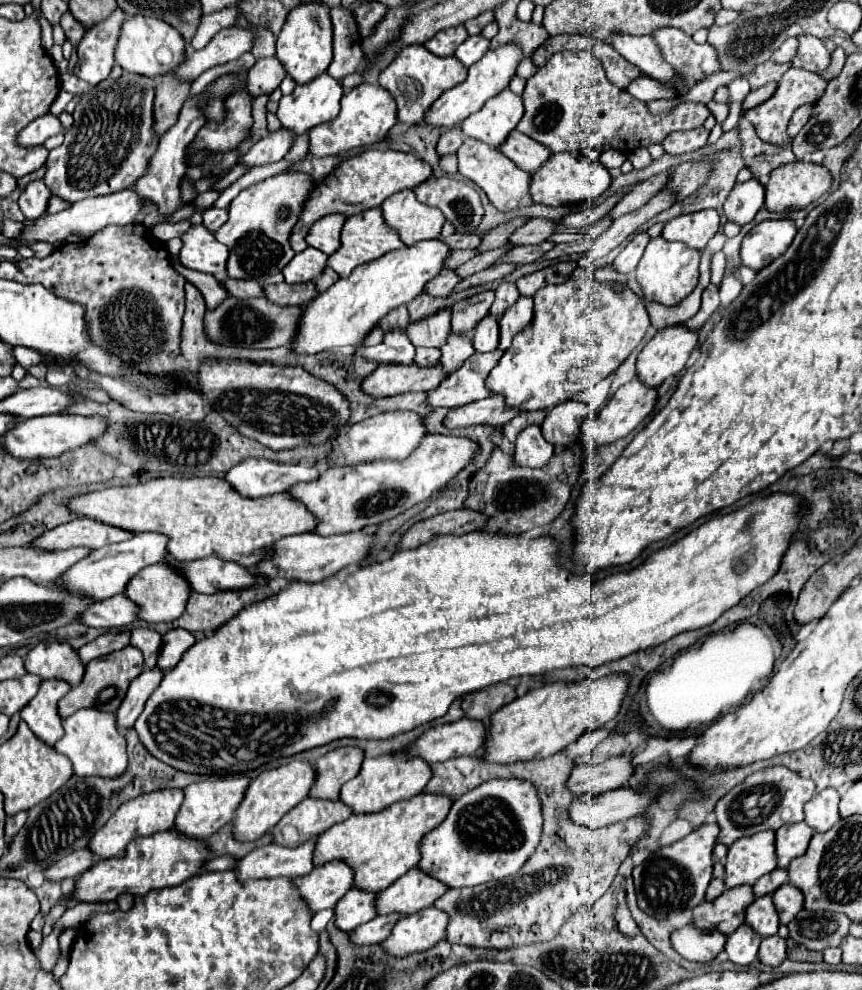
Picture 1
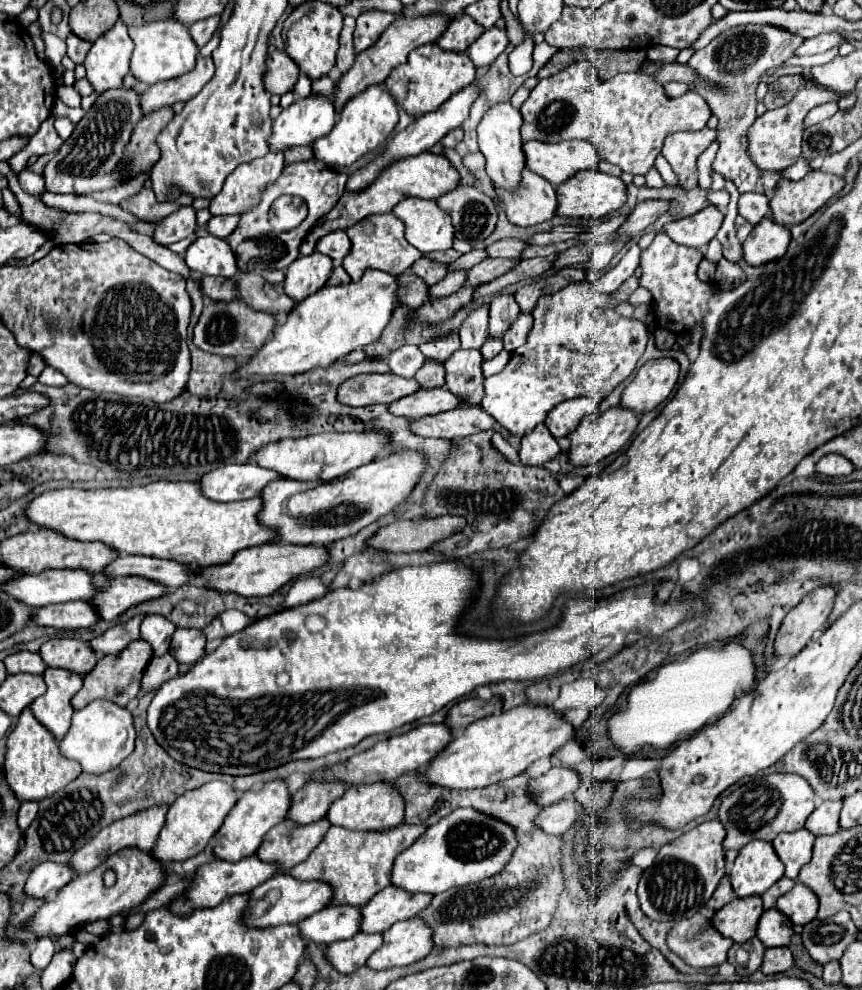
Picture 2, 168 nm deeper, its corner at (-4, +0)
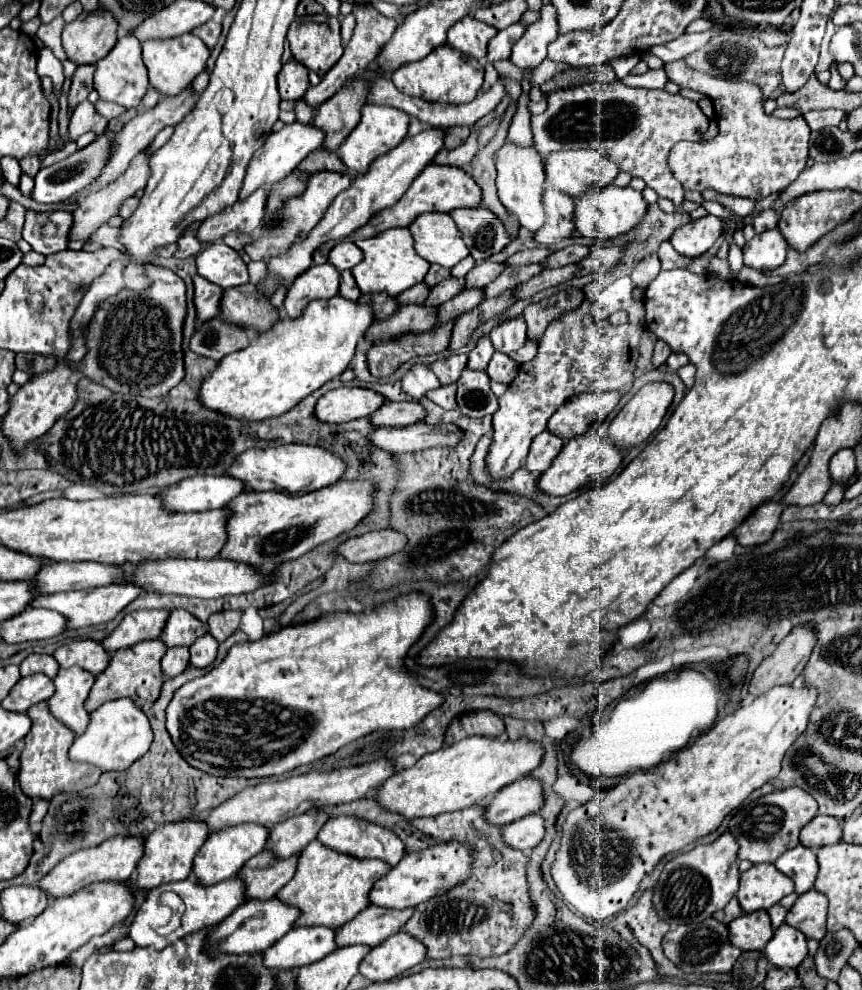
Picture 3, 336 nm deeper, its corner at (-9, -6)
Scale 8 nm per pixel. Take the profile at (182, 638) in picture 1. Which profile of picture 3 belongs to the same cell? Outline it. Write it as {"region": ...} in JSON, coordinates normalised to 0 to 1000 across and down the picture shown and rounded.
{"region":[[[238,640],[233,642],[231,646],[226,646],[222,653],[219,653],[219,659],[222,659],[222,665],[219,665],[219,671],[226,673],[226,675],[240,675],[249,663],[252,663],[252,646],[245,642],[245,640]]]}

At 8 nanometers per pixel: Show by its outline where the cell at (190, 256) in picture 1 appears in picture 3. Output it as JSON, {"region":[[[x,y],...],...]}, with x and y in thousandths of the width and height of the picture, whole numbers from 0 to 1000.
{"region":[[[247,244],[231,255],[229,275],[256,291],[270,291],[289,285],[287,267],[259,244]]]}

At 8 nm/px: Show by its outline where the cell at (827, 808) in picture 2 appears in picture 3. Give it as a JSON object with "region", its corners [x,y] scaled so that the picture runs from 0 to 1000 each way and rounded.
{"region":[[[950,822],[929,838],[929,853],[939,857],[969,853],[973,848],[976,848],[976,830],[964,824]]]}

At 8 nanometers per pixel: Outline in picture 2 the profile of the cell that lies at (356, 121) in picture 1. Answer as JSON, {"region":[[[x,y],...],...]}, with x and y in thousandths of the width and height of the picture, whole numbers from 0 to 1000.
{"region":[[[429,87],[399,107],[385,133],[378,135],[376,139],[369,139],[362,145],[364,160],[378,164],[385,170],[401,170],[411,166],[415,160],[420,160],[422,156],[434,154],[439,147],[443,147],[457,133],[462,125],[462,117],[464,117],[464,109],[455,99],[455,95],[448,93],[443,87]]]}

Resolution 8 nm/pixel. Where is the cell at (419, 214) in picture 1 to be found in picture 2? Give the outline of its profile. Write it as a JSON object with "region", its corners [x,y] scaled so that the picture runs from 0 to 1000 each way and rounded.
{"region":[[[471,200],[459,208],[457,216],[471,228],[471,242],[490,257],[520,253],[527,244],[527,228],[520,216],[503,202]]]}

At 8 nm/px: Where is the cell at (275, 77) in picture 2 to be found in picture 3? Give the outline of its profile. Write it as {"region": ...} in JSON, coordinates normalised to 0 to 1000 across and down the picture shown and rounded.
{"region":[[[335,61],[326,69],[321,77],[321,85],[324,85],[324,95],[328,101],[340,101],[340,103],[349,101],[358,89],[356,69],[347,65],[345,61]]]}

